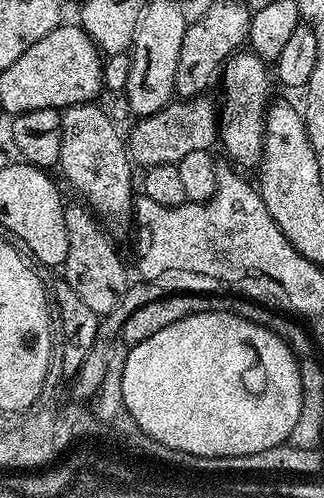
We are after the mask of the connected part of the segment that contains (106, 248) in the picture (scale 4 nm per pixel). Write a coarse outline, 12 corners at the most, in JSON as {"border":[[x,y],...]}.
{"border":[[83,203],[64,205],[62,280],[103,317],[126,294],[123,258]]}

